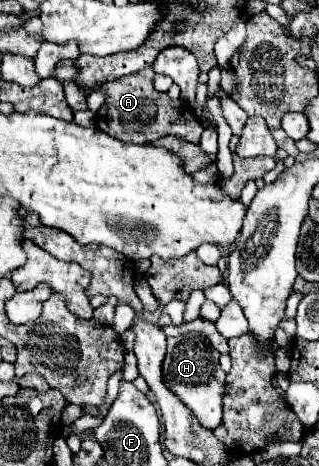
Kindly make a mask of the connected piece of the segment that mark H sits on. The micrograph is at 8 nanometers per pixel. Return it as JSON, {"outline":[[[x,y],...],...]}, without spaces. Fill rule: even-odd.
{"outline":[[[183,334],[175,338],[167,338],[167,354],[163,362],[163,378],[169,390],[193,410],[199,422],[213,430],[221,424],[221,406],[225,394],[225,372],[219,368],[219,352],[211,346],[211,342],[201,334]]]}

